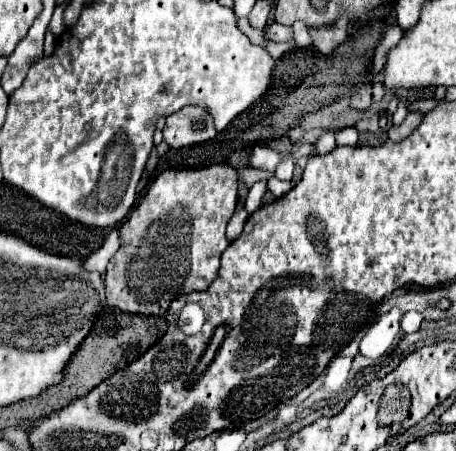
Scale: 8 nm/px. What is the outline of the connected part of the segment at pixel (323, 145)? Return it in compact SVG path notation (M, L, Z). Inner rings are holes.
M322 130L322 134L320 134L320 136L316 138L316 142L314 142L316 154L326 154L326 152L330 152L334 146L336 146L336 142L334 142L334 132L332 132L332 130Z

